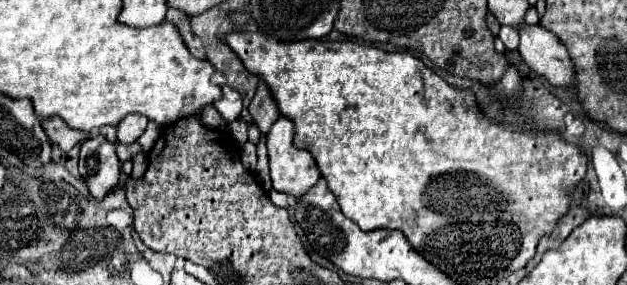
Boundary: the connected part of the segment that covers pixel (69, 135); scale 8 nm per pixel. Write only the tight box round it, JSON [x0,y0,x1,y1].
[41,115,89,151]

